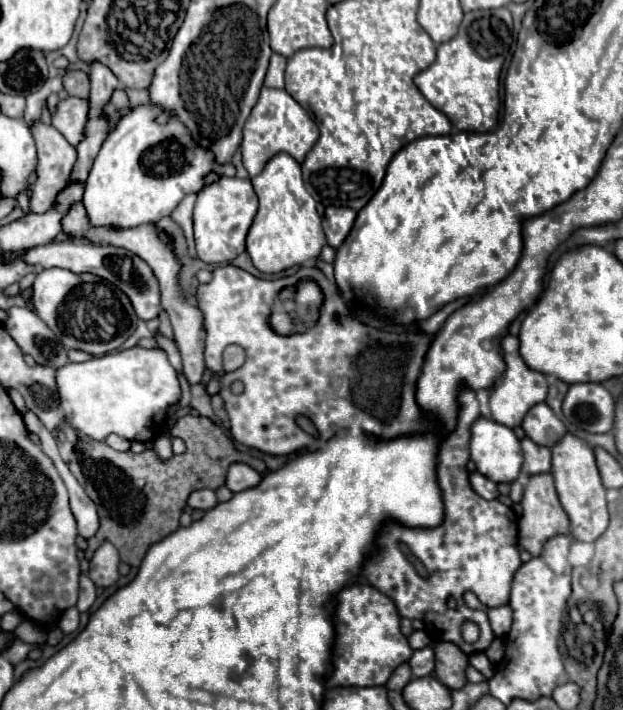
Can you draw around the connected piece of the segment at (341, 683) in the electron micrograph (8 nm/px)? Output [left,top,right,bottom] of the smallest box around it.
[327,583,413,687]

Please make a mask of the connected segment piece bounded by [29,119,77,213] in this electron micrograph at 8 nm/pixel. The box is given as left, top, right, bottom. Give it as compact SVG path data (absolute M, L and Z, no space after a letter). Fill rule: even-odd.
M35 119L31 123L31 133L33 133L33 139L37 143L39 165L37 165L37 181L31 187L29 207L31 207L31 213L45 213L53 205L57 193L67 185L67 177L69 177L69 173L73 169L77 151L75 151L75 147L71 147L67 143L67 139L53 125L45 125L41 119Z

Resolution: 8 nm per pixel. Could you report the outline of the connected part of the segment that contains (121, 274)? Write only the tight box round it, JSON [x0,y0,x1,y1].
[19,241,161,321]

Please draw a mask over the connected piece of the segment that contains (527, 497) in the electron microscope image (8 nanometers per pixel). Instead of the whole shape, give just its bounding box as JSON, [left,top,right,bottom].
[519,473,569,555]

